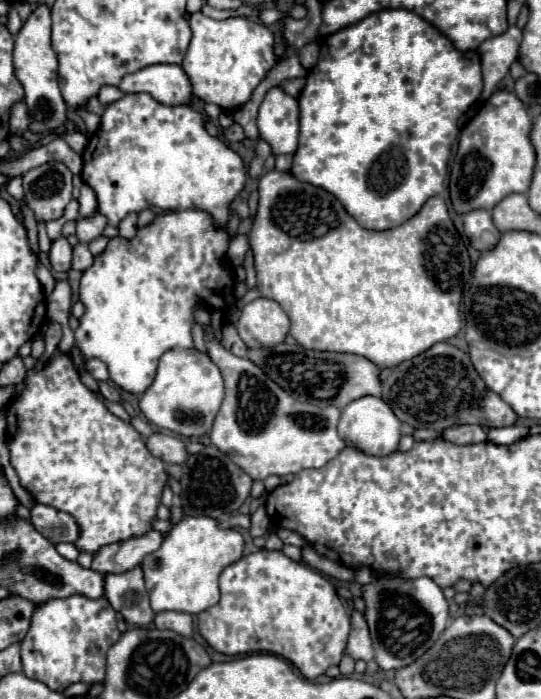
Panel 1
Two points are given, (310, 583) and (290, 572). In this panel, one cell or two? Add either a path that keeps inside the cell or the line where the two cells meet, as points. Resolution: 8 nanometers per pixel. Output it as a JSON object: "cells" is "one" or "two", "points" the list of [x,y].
{"cells":"one","points":[[303,575]]}

